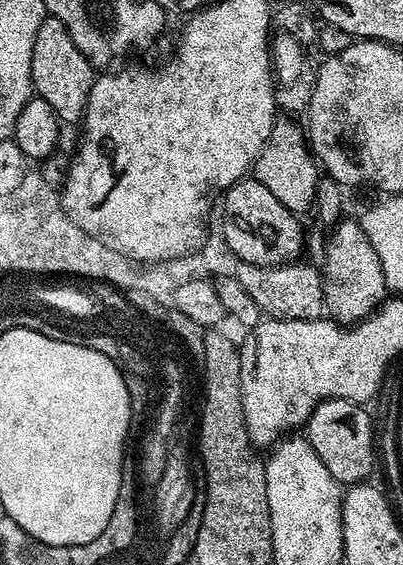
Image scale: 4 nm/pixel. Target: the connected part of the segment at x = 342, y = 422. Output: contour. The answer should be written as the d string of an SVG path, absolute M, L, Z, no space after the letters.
M344 399L329 401L317 409L311 426L307 428L305 435L309 440L312 453L333 473L333 477L339 486L344 489L360 486L363 479L371 470L377 467L377 427L371 424L371 415L366 406L350 403Z

